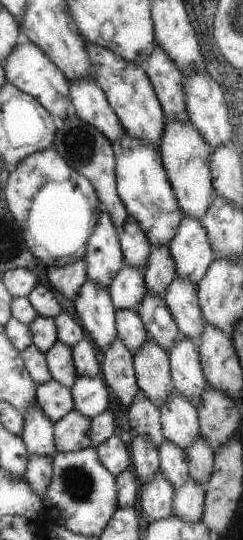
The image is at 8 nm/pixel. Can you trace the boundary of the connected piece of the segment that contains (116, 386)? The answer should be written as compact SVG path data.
M121 339L115 340L104 353L102 368L103 377L117 399L126 407L131 407L135 397L140 395L141 387L134 370L134 355L131 355L131 350L123 345Z

